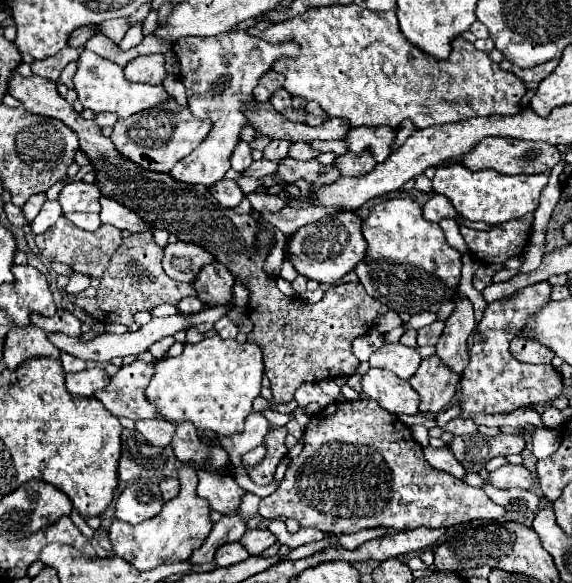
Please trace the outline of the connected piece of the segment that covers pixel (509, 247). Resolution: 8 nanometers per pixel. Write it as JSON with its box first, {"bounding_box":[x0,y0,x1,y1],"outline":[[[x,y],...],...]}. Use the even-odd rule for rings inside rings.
{"bounding_box":[460,213,534,265],"outline":[[[534,213],[524,215],[522,219],[496,225],[490,231],[460,227],[460,233],[470,247],[470,253],[480,263],[490,265],[490,263],[504,263],[510,257],[520,257],[528,245],[532,223]]]}

